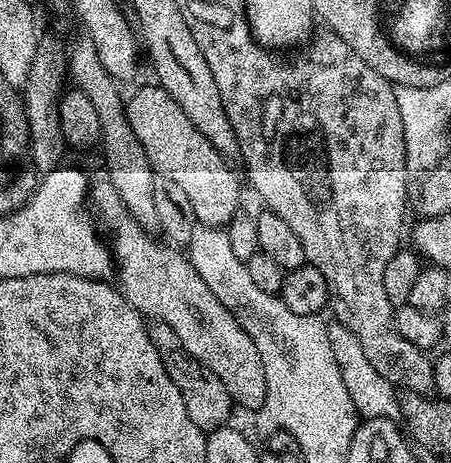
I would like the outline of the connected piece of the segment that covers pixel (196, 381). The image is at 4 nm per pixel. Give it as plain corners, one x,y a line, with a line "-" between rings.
153,320
148,325
148,334
174,383
174,387
178,387
178,391
182,395
182,403
186,403
186,415
190,415
192,422
205,431
227,426
230,421
228,416
232,411
234,412
234,404
231,395
223,386
222,380
218,379
214,372
210,371
210,368
204,367
197,359
184,352
174,331
163,321

